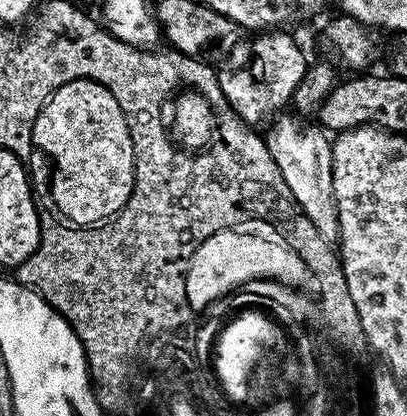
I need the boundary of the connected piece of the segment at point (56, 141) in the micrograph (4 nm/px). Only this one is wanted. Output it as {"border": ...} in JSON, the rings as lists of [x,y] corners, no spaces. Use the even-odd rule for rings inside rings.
{"border":[[[92,79],[68,81],[47,97],[29,127],[33,146],[49,160],[49,166],[54,171],[50,179],[50,199],[67,224],[75,228],[95,228],[113,219],[124,209],[134,188],[135,152],[132,143],[136,135],[126,122],[126,115],[121,111],[119,102],[104,85]]]}

